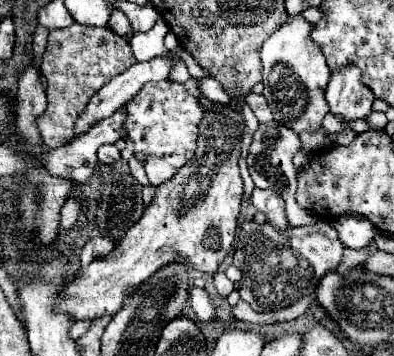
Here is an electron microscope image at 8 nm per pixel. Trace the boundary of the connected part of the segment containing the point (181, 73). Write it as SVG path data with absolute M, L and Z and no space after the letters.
M176 61L168 79L170 79L170 81L174 81L174 83L184 83L184 81L188 81L188 77L192 79L192 75L190 75L190 73L188 73L188 69L184 67L184 63L182 63L182 61Z

